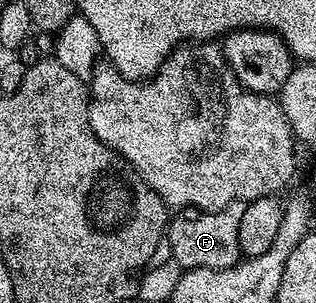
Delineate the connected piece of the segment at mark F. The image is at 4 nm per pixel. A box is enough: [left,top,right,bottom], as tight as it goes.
[167,200,246,269]

